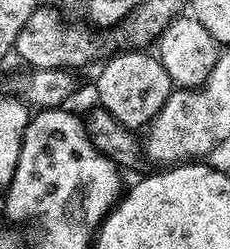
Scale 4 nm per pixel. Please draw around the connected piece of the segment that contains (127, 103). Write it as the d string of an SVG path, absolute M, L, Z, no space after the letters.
M146 49L125 50L119 50L101 64L103 67L98 75L97 102L125 127L142 129L154 120L156 113L160 113L164 101L168 101L172 84L168 69L164 69L157 54Z

